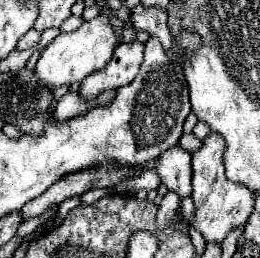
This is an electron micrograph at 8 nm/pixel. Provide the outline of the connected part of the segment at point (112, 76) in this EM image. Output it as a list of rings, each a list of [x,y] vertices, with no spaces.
[[[121,42],[113,52],[113,58],[109,60],[109,64],[81,82],[79,96],[97,98],[97,94],[105,90],[115,90],[119,86],[129,84],[137,76],[141,62],[143,62],[143,44]]]

